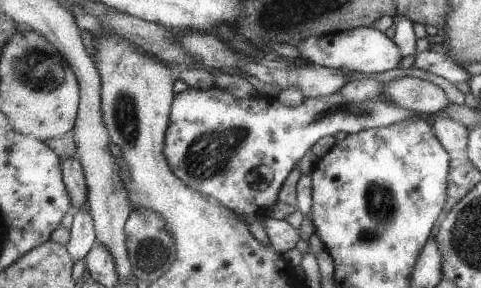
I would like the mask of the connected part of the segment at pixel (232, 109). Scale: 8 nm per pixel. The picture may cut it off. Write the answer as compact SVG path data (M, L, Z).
M211 86L207 90L189 87L176 94L165 138L165 154L168 156L173 174L189 188L217 199L236 213L258 217L267 213L273 204L277 204L281 187L289 178L289 174L297 168L299 160L315 146L315 142L319 142L319 138L381 128L418 116L416 112L389 104L383 98L379 101L367 99L365 102L351 102L343 94L335 93L321 98L303 99L303 103L297 106L283 104L281 100L277 100L277 96L251 96L239 99L217 86Z

